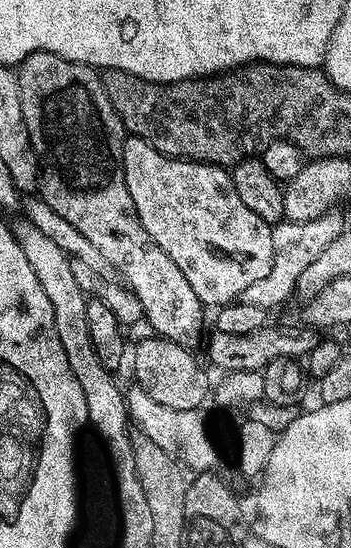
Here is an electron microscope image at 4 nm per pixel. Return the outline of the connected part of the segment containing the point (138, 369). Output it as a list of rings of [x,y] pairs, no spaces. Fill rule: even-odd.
[[[158,335],[134,342],[135,378],[134,380],[157,403],[174,409],[199,409],[203,396],[208,396],[209,381],[203,378],[203,369],[192,350],[181,347],[169,339]]]

